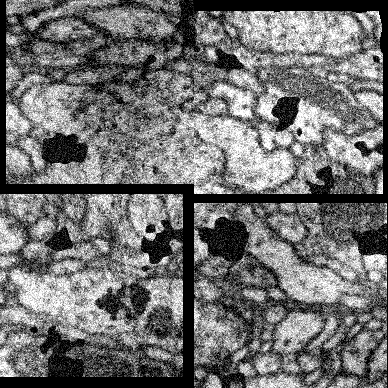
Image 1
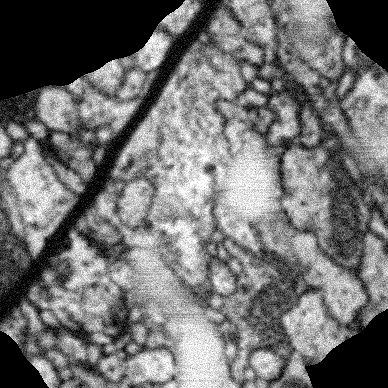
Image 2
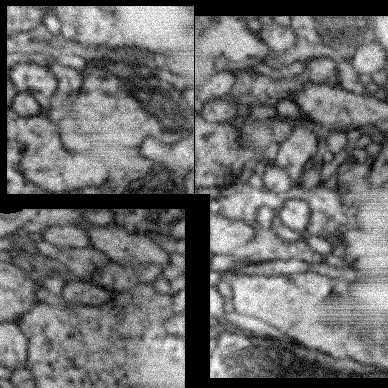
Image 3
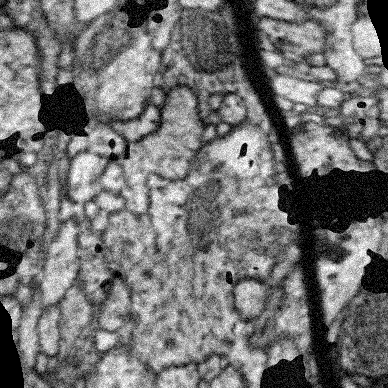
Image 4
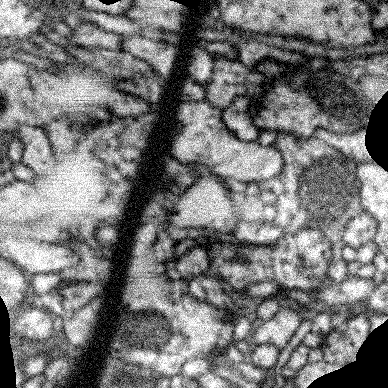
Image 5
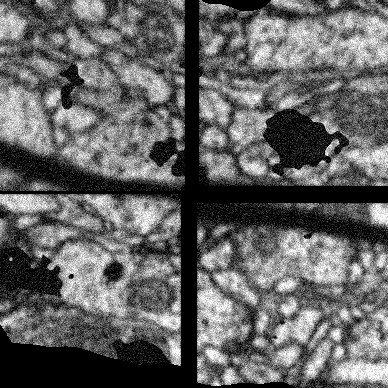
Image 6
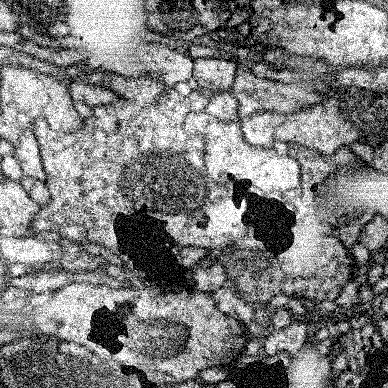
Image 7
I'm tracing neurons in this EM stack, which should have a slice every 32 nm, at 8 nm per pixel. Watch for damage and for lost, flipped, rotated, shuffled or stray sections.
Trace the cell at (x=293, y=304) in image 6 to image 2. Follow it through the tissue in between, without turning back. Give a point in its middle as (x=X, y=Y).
(x=156, y=338)

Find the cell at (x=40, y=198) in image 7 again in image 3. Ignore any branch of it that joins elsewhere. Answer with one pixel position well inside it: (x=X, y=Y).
(x=22, y=378)

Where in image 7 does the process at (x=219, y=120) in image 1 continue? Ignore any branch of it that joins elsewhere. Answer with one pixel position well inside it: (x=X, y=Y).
(x=229, y=157)

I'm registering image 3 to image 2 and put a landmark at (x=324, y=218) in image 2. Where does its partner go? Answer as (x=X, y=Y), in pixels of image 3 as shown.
(x=143, y=117)

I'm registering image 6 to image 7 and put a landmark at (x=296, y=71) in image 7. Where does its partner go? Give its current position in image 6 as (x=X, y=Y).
(x=294, y=93)

